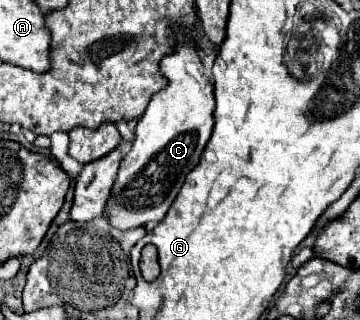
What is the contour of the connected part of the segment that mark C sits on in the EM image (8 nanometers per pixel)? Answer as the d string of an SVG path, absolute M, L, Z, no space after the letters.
M171 23L169 31L173 35L173 51L159 63L167 87L151 97L145 113L137 121L133 147L121 161L111 199L107 201L107 219L117 229L161 221L175 201L187 173L199 163L213 133L215 97L211 81L205 77L199 49L193 39L189 39L187 27Z

